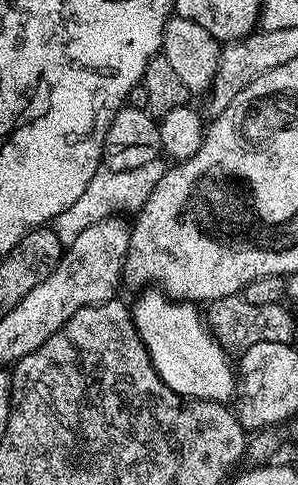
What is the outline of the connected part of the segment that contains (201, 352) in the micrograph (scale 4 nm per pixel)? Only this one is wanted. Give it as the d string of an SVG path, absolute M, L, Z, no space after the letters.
M147 291L136 303L133 303L133 320L135 329L139 334L151 364L155 367L164 387L188 399L211 399L214 403L226 404L227 398L237 391L237 371L230 363L228 352L222 343L215 338L210 326L205 322L201 311L191 301L187 303L174 303L166 299L159 291Z

